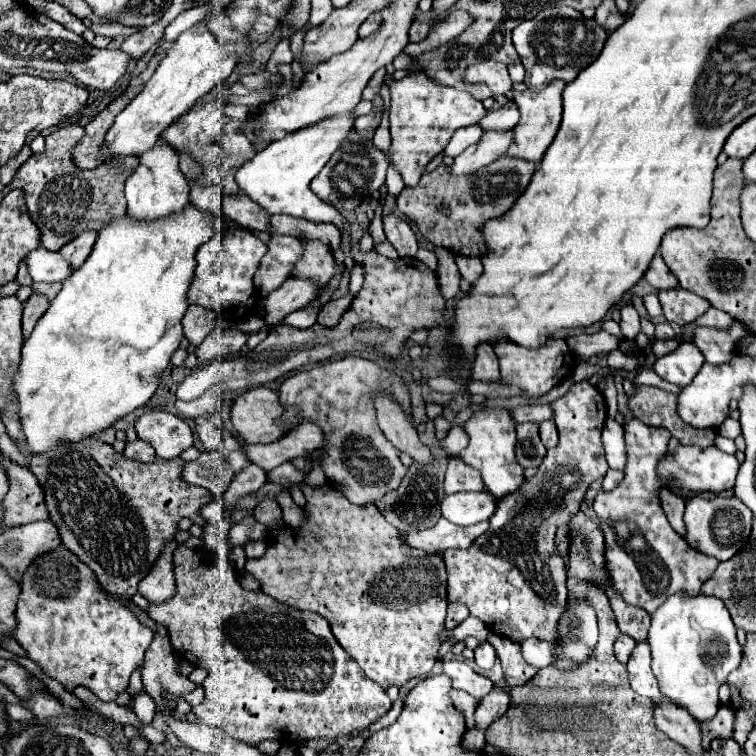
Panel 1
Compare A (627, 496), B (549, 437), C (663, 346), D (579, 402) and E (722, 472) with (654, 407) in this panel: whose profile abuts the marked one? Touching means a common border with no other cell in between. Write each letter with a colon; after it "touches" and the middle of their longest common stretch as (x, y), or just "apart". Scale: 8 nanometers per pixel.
A: touches (653, 425)
B: apart
C: apart
D: apart
E: touches (696, 445)

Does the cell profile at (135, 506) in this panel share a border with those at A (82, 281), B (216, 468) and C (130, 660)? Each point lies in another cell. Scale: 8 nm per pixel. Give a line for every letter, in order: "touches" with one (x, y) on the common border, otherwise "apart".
A: touches (61, 444)
B: touches (194, 483)
C: touches (92, 572)

